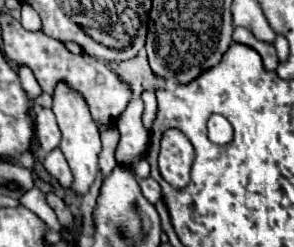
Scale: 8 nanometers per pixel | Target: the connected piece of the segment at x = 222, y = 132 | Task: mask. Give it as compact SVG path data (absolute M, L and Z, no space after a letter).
M212 115L208 119L208 139L216 145L228 145L232 141L234 129L222 115Z

